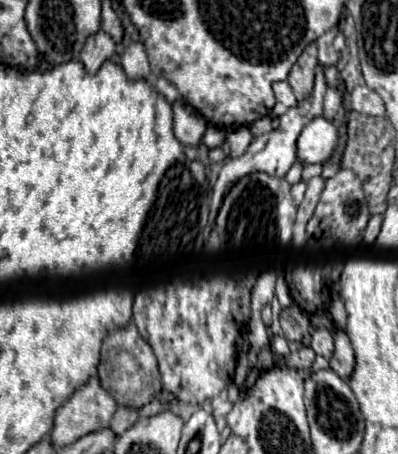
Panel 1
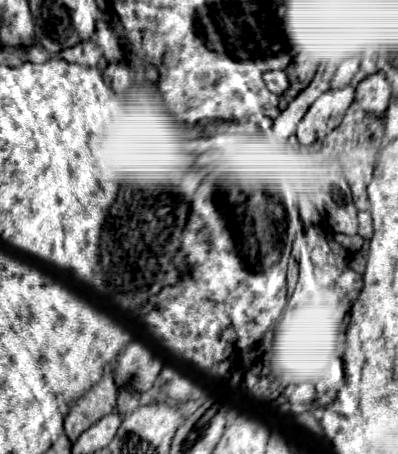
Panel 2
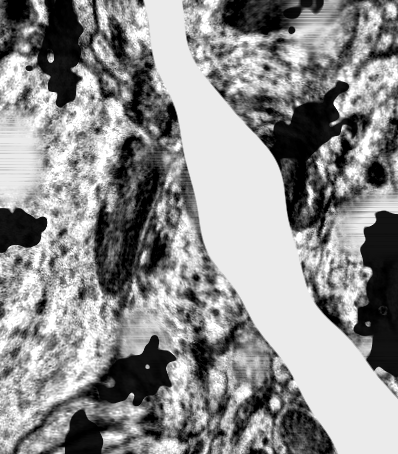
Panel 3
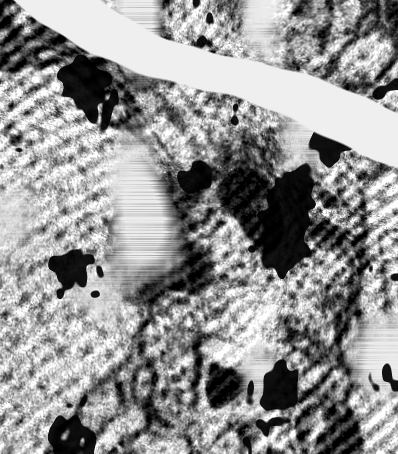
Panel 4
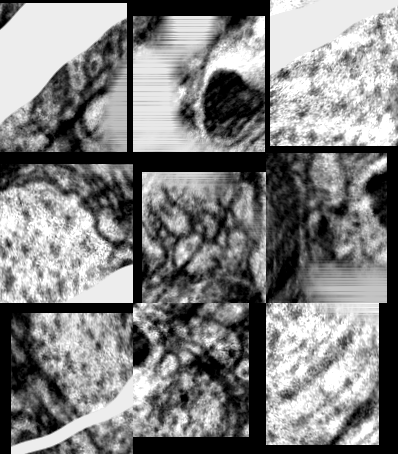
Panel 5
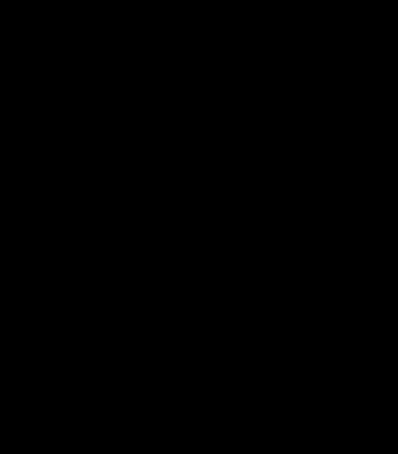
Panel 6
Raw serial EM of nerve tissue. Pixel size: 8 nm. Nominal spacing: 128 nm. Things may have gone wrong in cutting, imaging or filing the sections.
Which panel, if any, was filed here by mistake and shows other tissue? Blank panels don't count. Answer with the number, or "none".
none

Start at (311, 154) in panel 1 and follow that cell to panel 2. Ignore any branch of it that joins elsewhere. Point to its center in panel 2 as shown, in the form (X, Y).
(328, 111)

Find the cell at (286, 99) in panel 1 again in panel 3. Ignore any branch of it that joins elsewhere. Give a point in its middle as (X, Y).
(292, 52)

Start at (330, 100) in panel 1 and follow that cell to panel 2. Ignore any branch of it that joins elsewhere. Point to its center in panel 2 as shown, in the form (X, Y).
(344, 73)

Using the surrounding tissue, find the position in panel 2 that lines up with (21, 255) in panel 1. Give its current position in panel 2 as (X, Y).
(0, 213)

